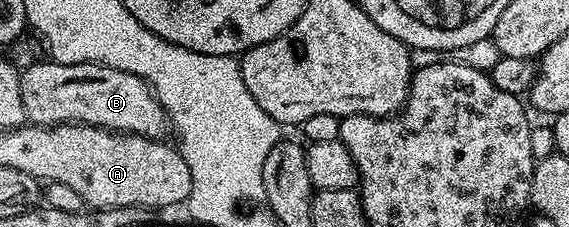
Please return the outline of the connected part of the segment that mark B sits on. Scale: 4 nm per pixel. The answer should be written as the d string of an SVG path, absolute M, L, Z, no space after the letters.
M44 60L32 66L24 65L19 79L27 122L36 126L100 126L102 130L157 139L168 133L163 105L156 100L147 81L135 74L101 64L61 64Z

